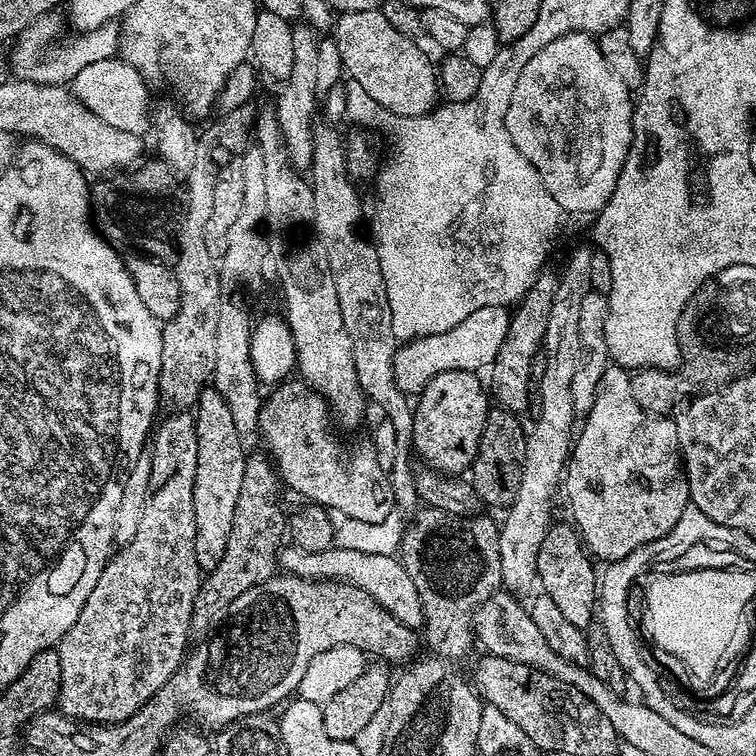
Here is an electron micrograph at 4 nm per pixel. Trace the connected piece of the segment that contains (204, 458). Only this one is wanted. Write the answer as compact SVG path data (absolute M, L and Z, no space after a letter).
M205 386L194 405L196 437L198 438L198 466L194 469L194 558L198 558L201 573L214 570L225 553L233 525L234 508L246 471L246 451L242 433L234 426L234 414L214 386Z

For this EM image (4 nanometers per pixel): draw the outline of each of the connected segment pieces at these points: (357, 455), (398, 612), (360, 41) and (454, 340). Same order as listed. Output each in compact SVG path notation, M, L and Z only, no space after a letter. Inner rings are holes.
M288 378L269 392L260 405L256 427L283 487L297 492L309 505L328 510L333 504L341 517L381 523L394 508L394 501L389 473L378 464L373 445L356 444L352 456L340 456L344 444L328 429L334 424L328 402L304 380ZM332 468L336 468L333 480Z
M284 546L279 550L278 564L285 573L301 576L304 580L334 580L353 584L355 588L370 594L387 612L394 614L398 622L408 628L419 629L424 623L424 607L418 596L418 586L414 586L414 578L406 574L404 565L395 555L359 553L335 546L327 548L325 552L302 552L295 546Z
M380 10L339 13L334 20L334 39L343 71L352 75L351 83L366 90L378 106L399 116L424 116L437 107L437 69L417 41L394 30Z
M503 306L479 307L448 331L416 337L399 345L393 362L395 382L408 396L419 395L438 374L450 370L480 372L491 367L506 338L511 313Z

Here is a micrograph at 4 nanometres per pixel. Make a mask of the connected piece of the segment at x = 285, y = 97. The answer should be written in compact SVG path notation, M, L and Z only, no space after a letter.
M305 22L293 27L294 66L290 66L288 79L283 81L280 97L274 100L277 112L278 126L284 135L285 148L288 151L292 165L297 170L308 170L312 164L312 130L316 117L318 97L317 85L317 55L320 40L317 33Z

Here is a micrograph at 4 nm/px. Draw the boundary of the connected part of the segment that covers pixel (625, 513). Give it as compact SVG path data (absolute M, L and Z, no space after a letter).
M610 364L602 374L600 385L598 386L598 394L594 398L594 406L590 406L590 410L583 417L584 425L582 425L583 420L579 425L578 435L575 437L570 459L566 465L566 475L562 480L563 491L568 491L568 504L572 507L571 523L576 531L580 533L585 549L597 561L612 560L612 562L618 562L622 558L626 558L626 554L634 554L634 550L638 550L650 542L663 540L666 534L670 534L670 530L674 530L674 522L678 522L678 518L682 518L682 510L686 510L690 506L688 476L684 473L683 457L680 455L676 421L668 416L653 416L653 414L642 410L638 402L635 401L634 394L631 393L631 381L632 378L629 371L613 364Z

